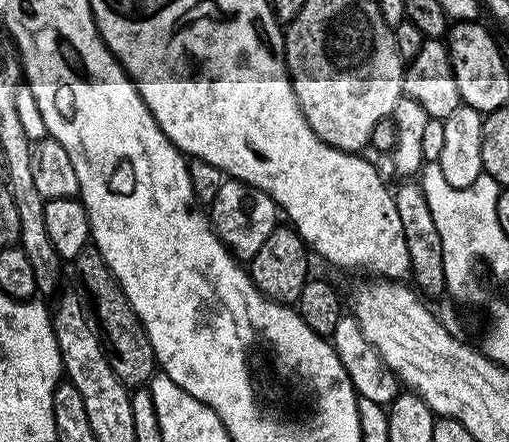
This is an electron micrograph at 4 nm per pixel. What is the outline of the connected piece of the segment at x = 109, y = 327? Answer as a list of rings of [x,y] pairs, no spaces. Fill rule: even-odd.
[[[89,248],[83,250],[74,263],[76,274],[84,285],[83,293],[92,297],[92,306],[96,309],[95,321],[98,323],[99,333],[104,341],[106,360],[110,360],[110,368],[122,380],[122,384],[129,388],[144,388],[151,383],[153,374],[157,373],[158,363],[156,353],[150,344],[144,325],[134,312],[126,292],[120,287],[120,281],[106,264],[99,250]]]

